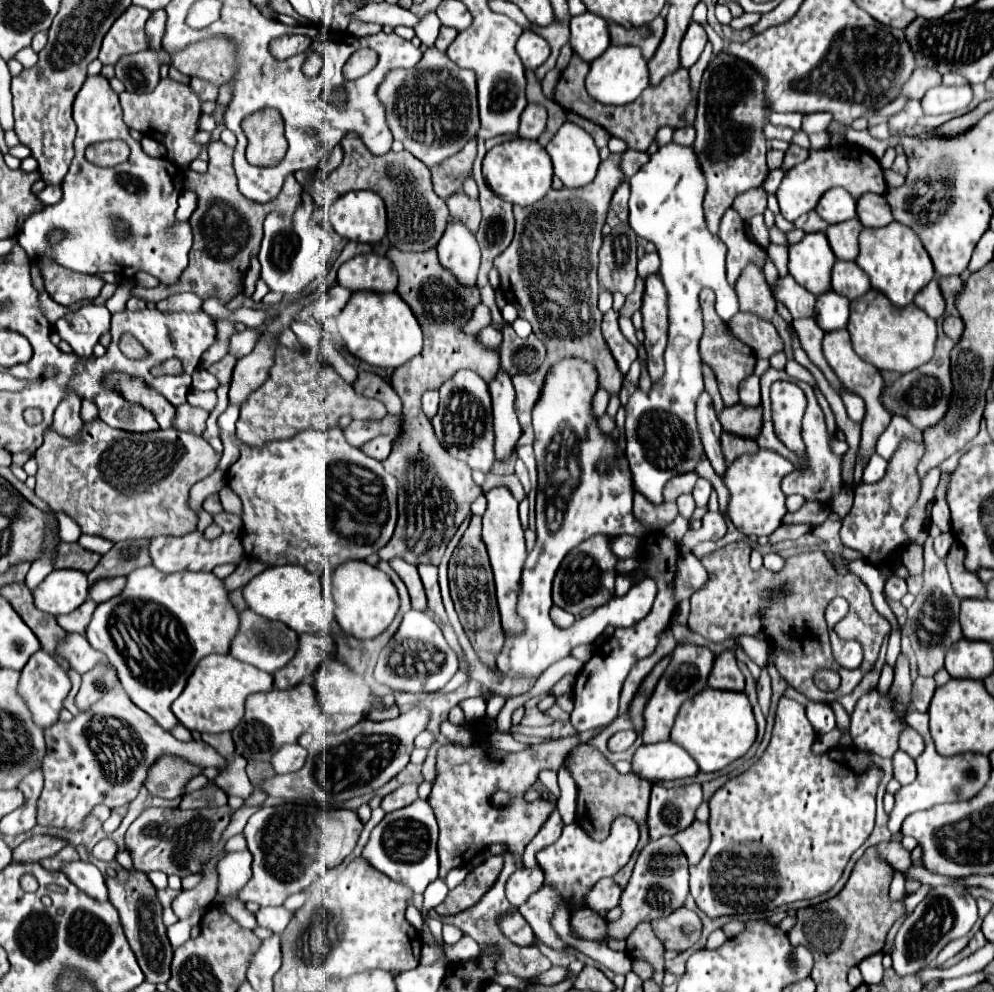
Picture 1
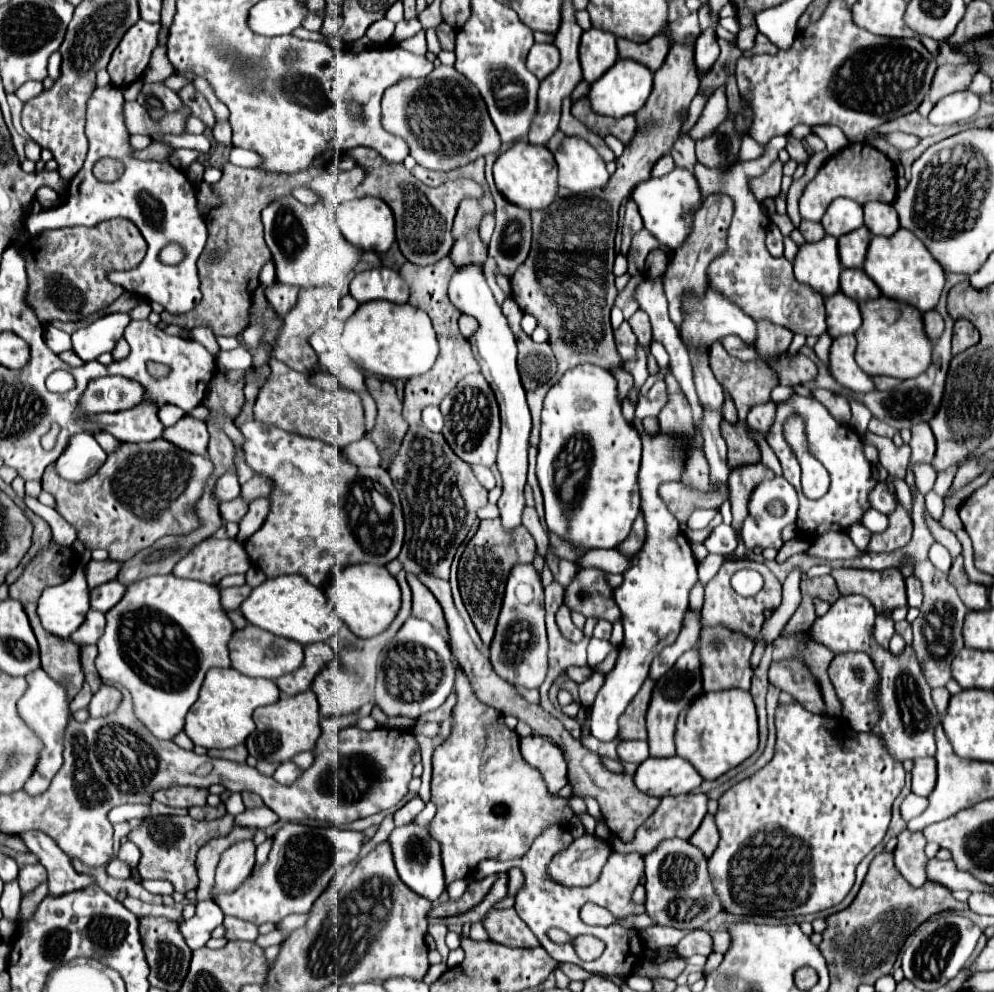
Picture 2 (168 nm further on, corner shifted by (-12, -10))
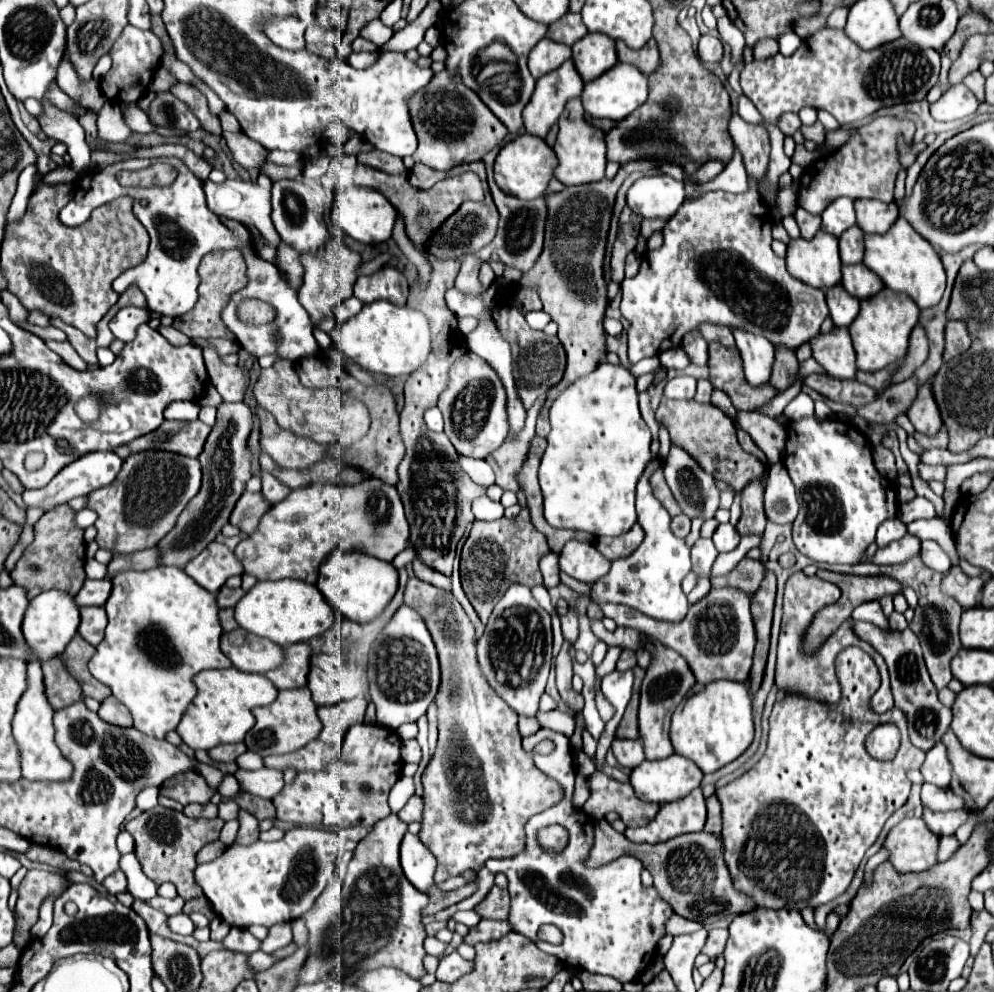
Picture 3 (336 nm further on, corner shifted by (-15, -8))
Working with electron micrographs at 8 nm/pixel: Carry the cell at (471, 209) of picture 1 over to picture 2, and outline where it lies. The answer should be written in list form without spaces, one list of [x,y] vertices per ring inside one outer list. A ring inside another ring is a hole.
[[[468,233],[466,237],[458,239],[450,251],[450,257],[456,267],[466,267],[468,263],[480,263],[486,261],[486,245],[480,241],[480,235]]]

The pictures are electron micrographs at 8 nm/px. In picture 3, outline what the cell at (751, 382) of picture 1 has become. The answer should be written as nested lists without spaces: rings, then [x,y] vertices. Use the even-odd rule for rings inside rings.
[[[737,413],[737,423],[753,437],[753,441],[763,449],[763,453],[767,455],[767,461],[779,463],[783,459],[783,449],[785,449],[785,441],[787,441],[787,431],[785,427],[771,417],[759,415],[759,413]]]

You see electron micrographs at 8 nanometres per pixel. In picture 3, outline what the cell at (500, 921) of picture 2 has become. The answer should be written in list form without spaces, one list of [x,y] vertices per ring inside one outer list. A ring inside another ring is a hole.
[[[481,919],[481,923],[477,925],[477,927],[473,927],[469,933],[467,933],[467,937],[465,937],[465,941],[469,943],[469,945],[475,945],[477,941],[493,941],[493,939],[501,939],[501,937],[505,937],[507,933],[511,933],[513,929],[511,929],[511,925],[509,925],[509,921],[505,919],[505,921],[497,921],[497,919]]]

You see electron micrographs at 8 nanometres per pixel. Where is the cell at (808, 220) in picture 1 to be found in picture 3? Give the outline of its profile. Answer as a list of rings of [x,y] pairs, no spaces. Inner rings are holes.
[[[801,207],[795,213],[795,221],[797,221],[799,229],[801,229],[801,237],[803,239],[811,239],[821,229],[821,217],[819,215],[811,215]]]

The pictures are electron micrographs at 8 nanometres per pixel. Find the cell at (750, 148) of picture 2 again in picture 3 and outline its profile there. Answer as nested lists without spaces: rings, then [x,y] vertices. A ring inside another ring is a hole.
[[[707,161],[701,169],[697,169],[693,173],[693,181],[695,183],[707,183],[707,181],[715,179],[723,169],[725,169],[725,165],[721,161]]]

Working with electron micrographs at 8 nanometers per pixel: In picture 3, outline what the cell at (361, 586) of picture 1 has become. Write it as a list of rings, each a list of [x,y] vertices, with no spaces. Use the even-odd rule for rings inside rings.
[[[337,549],[327,557],[327,563],[321,565],[315,585],[321,589],[327,603],[339,609],[349,621],[371,623],[385,611],[385,607],[397,593],[399,577],[397,569],[387,561],[369,557],[365,553],[343,553]]]

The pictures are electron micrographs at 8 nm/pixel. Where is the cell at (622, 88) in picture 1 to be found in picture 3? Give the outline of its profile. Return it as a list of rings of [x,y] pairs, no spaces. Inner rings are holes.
[[[617,63],[607,73],[603,73],[601,77],[597,77],[595,81],[585,83],[585,89],[583,89],[581,99],[583,99],[585,111],[591,113],[591,117],[621,121],[629,113],[633,113],[637,107],[641,107],[647,101],[647,95],[649,95],[647,77],[635,65]]]

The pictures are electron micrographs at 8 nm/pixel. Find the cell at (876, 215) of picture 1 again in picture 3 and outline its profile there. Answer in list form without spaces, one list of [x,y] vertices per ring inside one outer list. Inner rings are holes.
[[[859,199],[855,201],[855,209],[857,209],[857,225],[865,233],[887,233],[895,223],[895,219],[899,219],[895,203]]]

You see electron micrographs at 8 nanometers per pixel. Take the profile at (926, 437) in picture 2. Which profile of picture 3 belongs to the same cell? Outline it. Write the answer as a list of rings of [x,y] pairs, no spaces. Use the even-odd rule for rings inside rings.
[[[931,381],[923,385],[923,389],[919,389],[919,401],[911,405],[911,413],[907,413],[907,417],[919,433],[929,435],[929,437],[939,433],[943,423],[941,423],[935,399],[931,397]]]

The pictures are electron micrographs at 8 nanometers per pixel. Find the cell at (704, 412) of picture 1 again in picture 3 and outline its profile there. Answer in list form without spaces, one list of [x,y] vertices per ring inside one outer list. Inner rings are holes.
[[[699,327],[691,329],[689,333],[685,333],[681,347],[689,355],[689,359],[691,359],[693,365],[697,365],[697,367],[705,367],[707,365],[707,359],[709,359],[709,353],[707,353],[709,341],[701,335]]]

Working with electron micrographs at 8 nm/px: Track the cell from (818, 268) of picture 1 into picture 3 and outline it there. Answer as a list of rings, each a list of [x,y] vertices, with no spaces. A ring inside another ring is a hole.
[[[819,231],[813,239],[793,239],[787,245],[787,269],[795,279],[827,291],[841,281],[837,237]]]

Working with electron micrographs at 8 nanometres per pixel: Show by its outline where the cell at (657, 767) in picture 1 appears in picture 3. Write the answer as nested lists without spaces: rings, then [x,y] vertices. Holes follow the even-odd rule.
[[[673,753],[667,759],[645,759],[631,773],[631,785],[643,801],[671,803],[689,795],[703,779],[701,769],[687,757]]]

